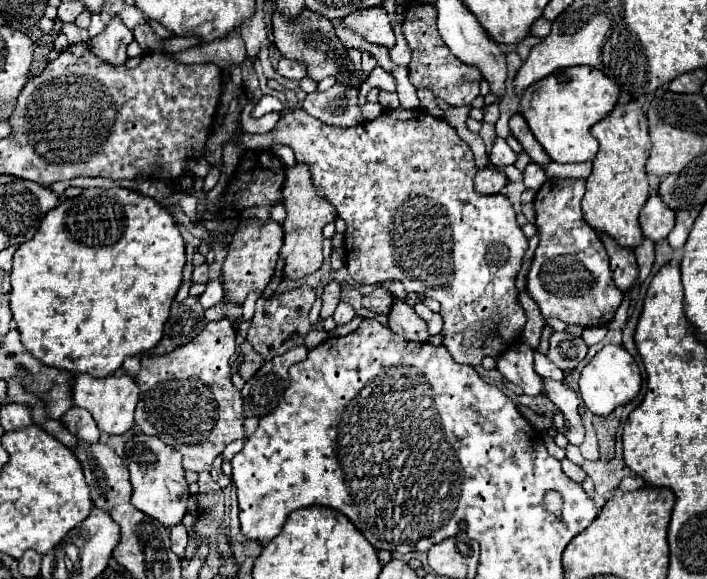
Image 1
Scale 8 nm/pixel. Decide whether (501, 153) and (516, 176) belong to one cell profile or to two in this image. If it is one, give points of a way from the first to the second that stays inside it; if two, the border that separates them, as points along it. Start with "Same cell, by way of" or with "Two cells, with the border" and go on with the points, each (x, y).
Two cells, with the border (489, 159), (490, 161), (492, 161), (494, 165), (498, 167), (515, 165)

